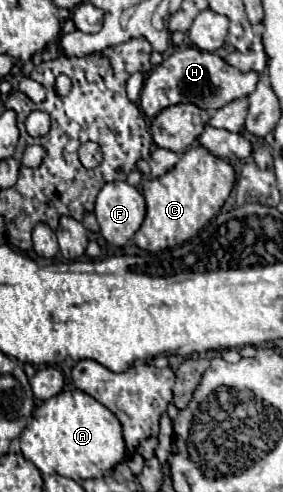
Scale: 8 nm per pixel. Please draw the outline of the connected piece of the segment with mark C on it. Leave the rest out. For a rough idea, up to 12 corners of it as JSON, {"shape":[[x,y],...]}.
{"shape":[[192,146],[142,182],[136,246],[194,238],[234,188],[228,162]]}

